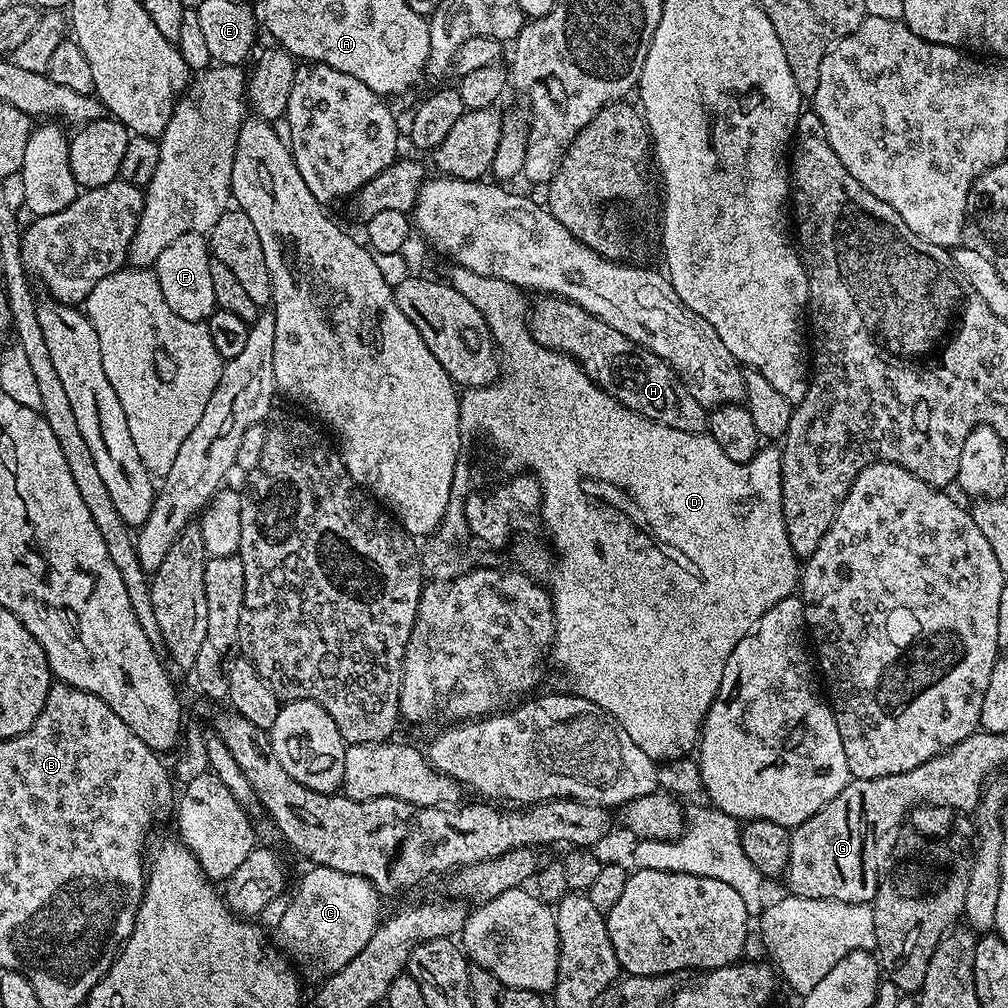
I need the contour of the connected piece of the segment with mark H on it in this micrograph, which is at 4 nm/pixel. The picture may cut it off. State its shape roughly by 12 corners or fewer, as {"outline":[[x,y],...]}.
{"outline":[[541,295],[532,337],[622,406],[707,433],[709,409],[643,344]]}

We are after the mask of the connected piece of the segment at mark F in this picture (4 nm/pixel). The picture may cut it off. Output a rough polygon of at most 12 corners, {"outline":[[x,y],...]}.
{"outline":[[201,233],[158,254],[162,298],[185,325],[215,312],[213,257]]}

